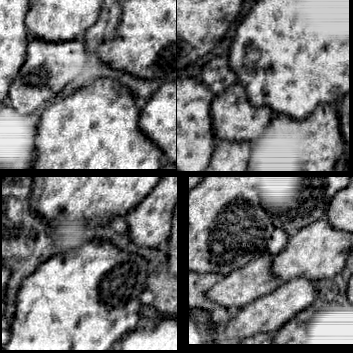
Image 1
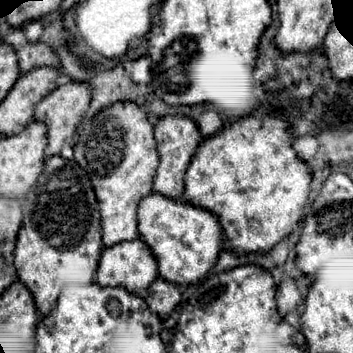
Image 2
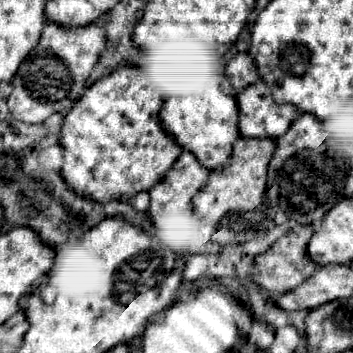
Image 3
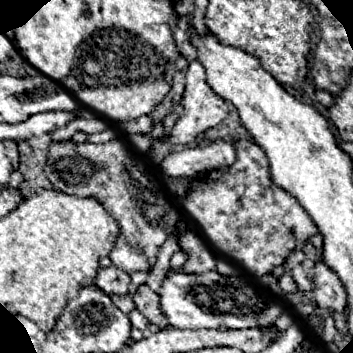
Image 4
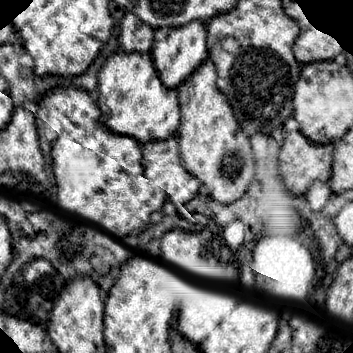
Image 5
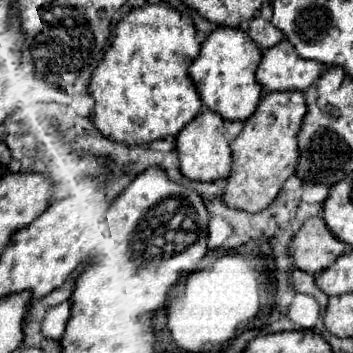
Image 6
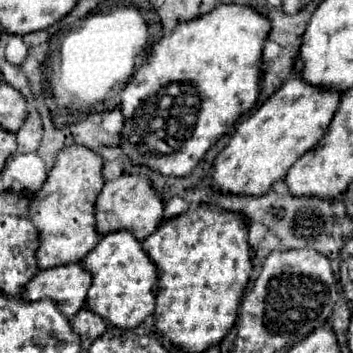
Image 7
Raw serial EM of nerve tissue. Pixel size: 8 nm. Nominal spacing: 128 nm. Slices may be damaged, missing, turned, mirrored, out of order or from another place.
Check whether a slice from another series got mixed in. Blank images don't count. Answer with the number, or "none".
4

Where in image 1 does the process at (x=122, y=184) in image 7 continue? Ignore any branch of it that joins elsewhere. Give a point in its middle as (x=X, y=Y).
(x=151, y=224)

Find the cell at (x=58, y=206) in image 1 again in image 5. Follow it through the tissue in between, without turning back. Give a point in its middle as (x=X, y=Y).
(x=111, y=186)

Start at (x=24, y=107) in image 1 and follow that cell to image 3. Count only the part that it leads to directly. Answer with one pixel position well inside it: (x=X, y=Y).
(x=52, y=79)

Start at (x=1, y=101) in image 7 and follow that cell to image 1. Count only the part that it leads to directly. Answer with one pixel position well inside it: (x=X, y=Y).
(x=241, y=287)

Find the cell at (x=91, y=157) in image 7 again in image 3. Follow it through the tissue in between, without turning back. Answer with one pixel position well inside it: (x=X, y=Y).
(x=228, y=216)

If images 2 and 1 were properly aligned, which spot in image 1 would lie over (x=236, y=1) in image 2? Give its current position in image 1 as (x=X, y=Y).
(x=56, y=313)

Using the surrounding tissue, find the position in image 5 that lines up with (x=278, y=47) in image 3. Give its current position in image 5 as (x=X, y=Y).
(x=144, y=4)

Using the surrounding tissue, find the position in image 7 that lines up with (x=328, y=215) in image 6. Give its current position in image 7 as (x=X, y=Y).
(x=15, y=138)

